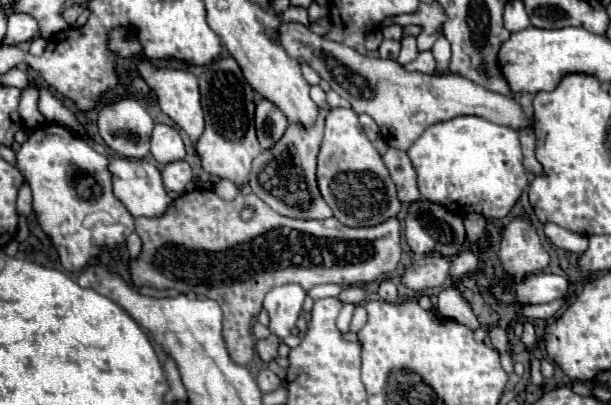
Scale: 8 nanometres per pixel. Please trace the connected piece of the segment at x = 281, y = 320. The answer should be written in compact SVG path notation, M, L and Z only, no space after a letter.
M298 284L274 286L264 298L264 310L270 314L270 332L278 338L290 336L302 310L306 292Z

